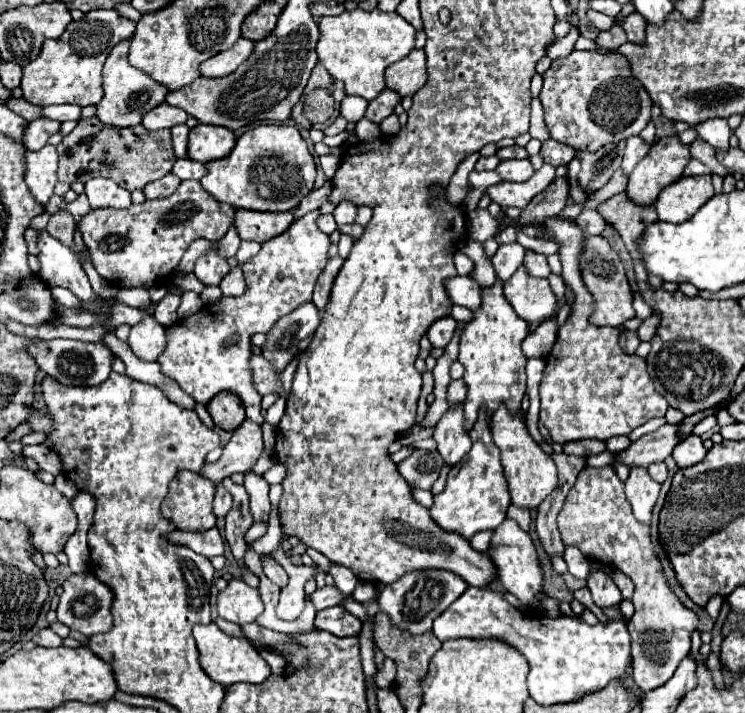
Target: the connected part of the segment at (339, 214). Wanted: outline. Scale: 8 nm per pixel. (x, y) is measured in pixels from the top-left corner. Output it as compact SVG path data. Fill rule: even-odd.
M343 201L341 205L337 205L337 207L335 207L333 215L335 215L335 219L337 219L337 225L353 223L353 219L355 219L355 215L357 215L357 207L355 207L355 205L351 205L349 201Z

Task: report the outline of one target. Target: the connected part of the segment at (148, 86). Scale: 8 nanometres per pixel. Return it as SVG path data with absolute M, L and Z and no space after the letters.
M121 41L111 55L105 61L103 67L103 99L97 105L95 117L109 127L133 127L137 123L141 123L143 113L147 113L151 107L157 107L165 101L165 95L169 93L167 89L163 89L163 85L159 85L157 81L153 81L151 77L147 77L147 73L139 73L139 69L131 67L127 61L127 49L129 49L131 41Z

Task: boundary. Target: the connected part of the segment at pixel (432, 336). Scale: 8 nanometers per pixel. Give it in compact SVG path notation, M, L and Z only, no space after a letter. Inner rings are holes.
M443 317L435 325L431 325L431 329L427 331L431 345L433 347L445 347L447 341L451 341L451 337L455 333L455 325L457 325L457 321L453 317Z

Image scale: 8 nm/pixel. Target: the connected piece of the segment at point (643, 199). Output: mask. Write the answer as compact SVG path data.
M663 137L657 141L657 145L651 147L651 153L639 161L639 165L631 171L629 175L629 183L627 183L627 197L631 197L631 201L639 207L649 207L657 201L661 189L665 189L667 185L679 181L683 177L683 169L687 167L687 163L691 161L689 155L689 147L683 145L679 141L679 137Z

